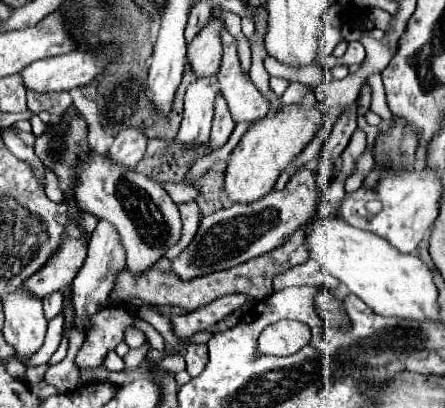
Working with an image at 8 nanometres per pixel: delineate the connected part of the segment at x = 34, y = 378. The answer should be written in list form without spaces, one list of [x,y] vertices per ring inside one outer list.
[[[49,364],[35,367],[28,367],[25,375],[25,380],[29,386],[34,386],[41,382],[45,372],[48,370]]]

